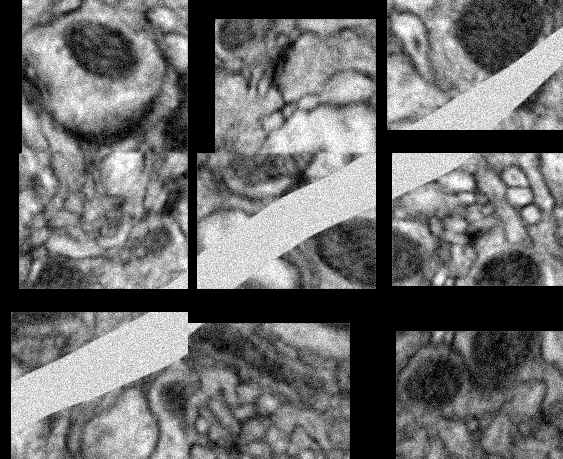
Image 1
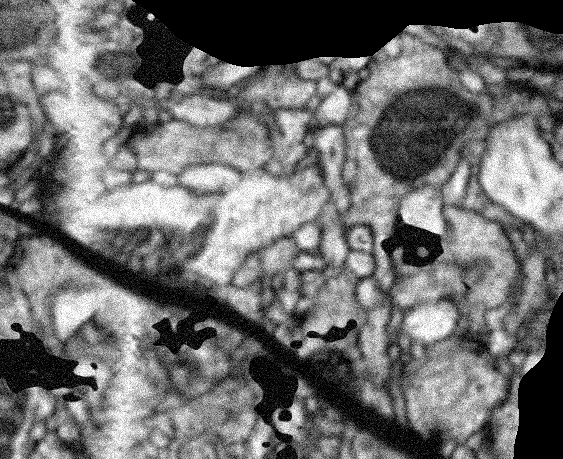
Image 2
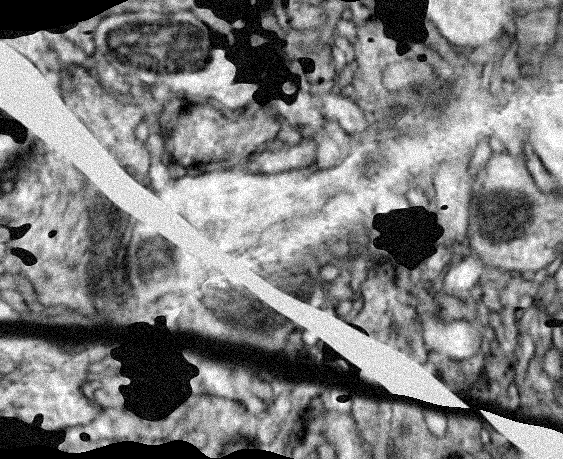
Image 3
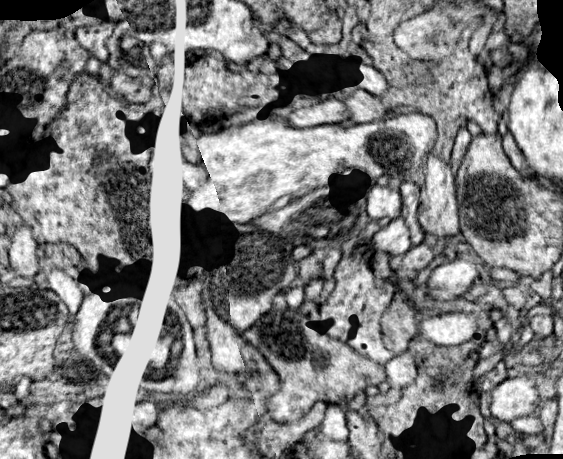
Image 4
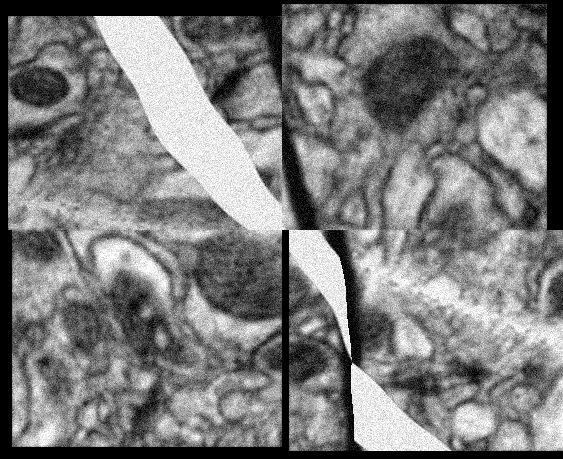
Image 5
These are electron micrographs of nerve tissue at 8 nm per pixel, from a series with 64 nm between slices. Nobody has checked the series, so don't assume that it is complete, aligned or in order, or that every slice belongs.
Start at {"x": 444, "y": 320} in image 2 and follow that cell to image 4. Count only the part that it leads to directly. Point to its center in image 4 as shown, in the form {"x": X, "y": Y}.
{"x": 452, "y": 279}

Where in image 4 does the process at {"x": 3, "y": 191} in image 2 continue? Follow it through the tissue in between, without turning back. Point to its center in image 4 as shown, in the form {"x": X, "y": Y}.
{"x": 25, "y": 261}

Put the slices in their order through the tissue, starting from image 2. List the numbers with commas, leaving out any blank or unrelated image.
2, 1, 5, 3, 4

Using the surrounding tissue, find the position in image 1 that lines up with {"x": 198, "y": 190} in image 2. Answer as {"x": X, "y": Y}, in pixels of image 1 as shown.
{"x": 334, "y": 104}

